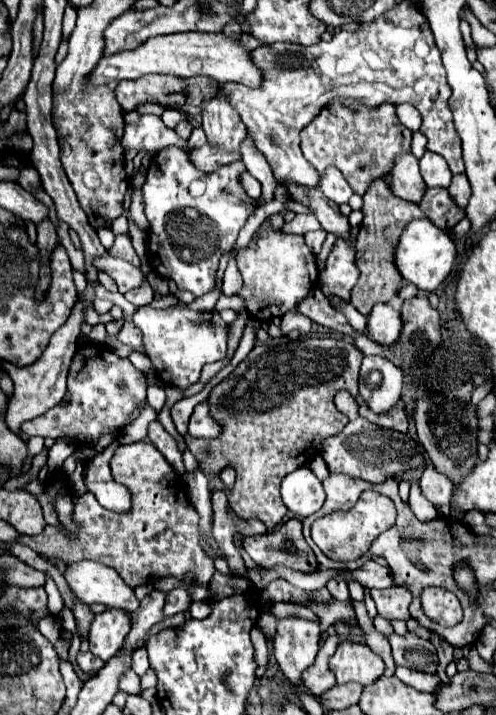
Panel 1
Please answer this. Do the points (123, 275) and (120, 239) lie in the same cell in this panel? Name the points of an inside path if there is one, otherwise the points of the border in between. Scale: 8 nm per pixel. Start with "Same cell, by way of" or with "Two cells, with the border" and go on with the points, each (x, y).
Two cells, with the border (108, 252), (109, 254), (111, 254), (111, 256), (122, 258), (124, 261), (130, 262), (133, 266), (139, 267)

